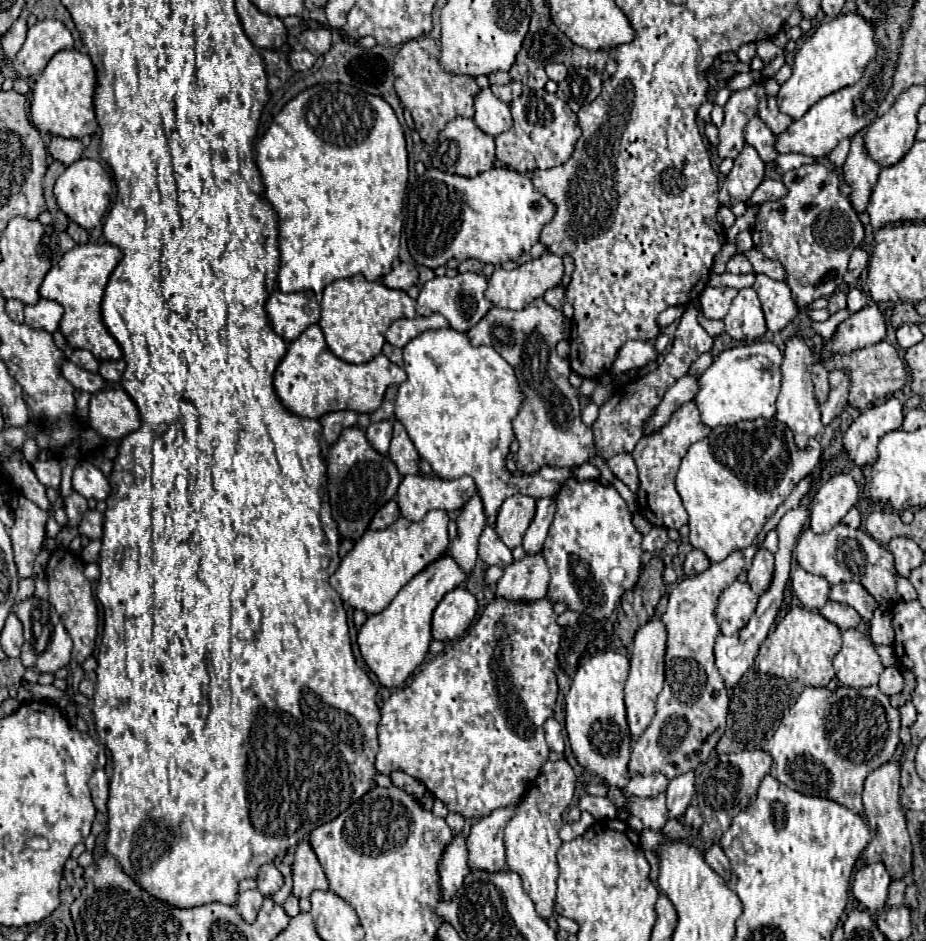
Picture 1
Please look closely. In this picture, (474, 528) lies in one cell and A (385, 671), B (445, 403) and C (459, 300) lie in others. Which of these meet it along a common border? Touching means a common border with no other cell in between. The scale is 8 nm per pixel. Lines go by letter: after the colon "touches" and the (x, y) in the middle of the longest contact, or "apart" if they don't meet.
A: touches (458, 565)
B: touches (482, 507)
C: apart

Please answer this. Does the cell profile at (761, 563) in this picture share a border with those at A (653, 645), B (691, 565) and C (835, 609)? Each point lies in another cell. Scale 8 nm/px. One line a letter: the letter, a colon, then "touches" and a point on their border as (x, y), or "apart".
A: apart
B: apart
C: apart

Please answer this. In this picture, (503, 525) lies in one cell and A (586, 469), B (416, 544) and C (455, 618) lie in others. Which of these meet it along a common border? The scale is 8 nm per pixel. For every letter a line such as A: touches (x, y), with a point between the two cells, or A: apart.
A: apart
B: apart
C: apart

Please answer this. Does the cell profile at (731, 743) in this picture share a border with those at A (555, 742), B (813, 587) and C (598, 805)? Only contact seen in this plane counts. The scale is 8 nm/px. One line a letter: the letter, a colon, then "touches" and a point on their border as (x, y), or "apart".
A: apart
B: touches (808, 608)
C: apart

